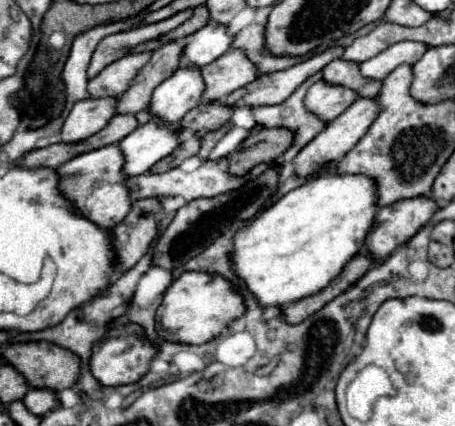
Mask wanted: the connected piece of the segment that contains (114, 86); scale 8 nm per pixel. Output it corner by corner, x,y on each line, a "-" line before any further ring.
150,52
128,54
112,64
108,64
96,78
88,82
88,94
92,98
110,98
120,96
136,76
136,72
148,62

